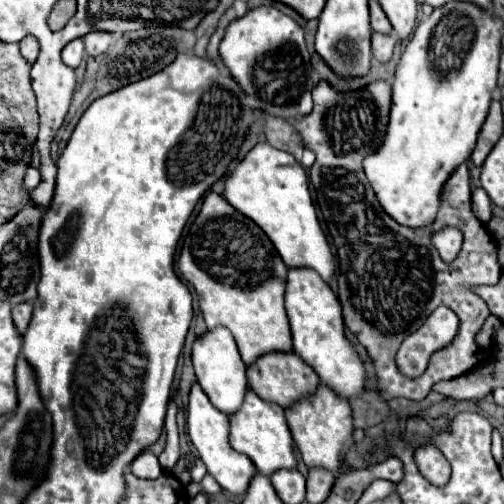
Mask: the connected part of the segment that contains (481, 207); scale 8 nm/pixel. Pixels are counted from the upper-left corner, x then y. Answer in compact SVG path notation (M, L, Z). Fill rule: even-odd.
M475 188L473 194L471 194L471 204L473 204L473 214L477 214L479 222L487 226L487 222L493 218L493 212L491 212L491 200L489 196L485 194L483 188Z

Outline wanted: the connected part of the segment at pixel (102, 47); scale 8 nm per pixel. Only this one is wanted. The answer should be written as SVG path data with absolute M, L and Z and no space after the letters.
M91 32L83 38L85 42L85 52L89 56L101 56L105 54L109 42L111 42L111 34L109 32Z

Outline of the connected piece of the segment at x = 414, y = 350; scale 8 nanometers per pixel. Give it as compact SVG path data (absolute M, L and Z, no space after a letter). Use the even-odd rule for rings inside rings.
M439 306L417 332L403 340L395 356L399 372L407 378L421 376L429 366L429 358L433 356L433 352L447 348L455 340L457 332L457 314L451 308Z

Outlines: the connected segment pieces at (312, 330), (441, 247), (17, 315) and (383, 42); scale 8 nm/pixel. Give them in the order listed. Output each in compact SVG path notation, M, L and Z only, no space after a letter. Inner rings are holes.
M289 268L285 286L285 310L291 324L293 352L299 354L321 378L321 384L333 392L349 398L359 396L365 384L365 370L361 358L351 348L343 332L341 304L329 284L311 268Z
M443 228L441 232L433 234L433 244L445 262L451 262L457 256L461 242L463 242L463 238L457 228Z
M29 302L17 304L17 306L13 306L13 310L11 310L11 316L13 316L13 324L19 328L17 332L21 332L21 336L23 336L23 332L25 332L25 330L27 330L27 326L29 326L29 320L31 320L31 312L33 312L33 306L31 306Z
M373 34L371 42L373 42L373 56L375 56L375 60L389 62L391 56L393 56L395 38L393 36L385 36L385 34Z

